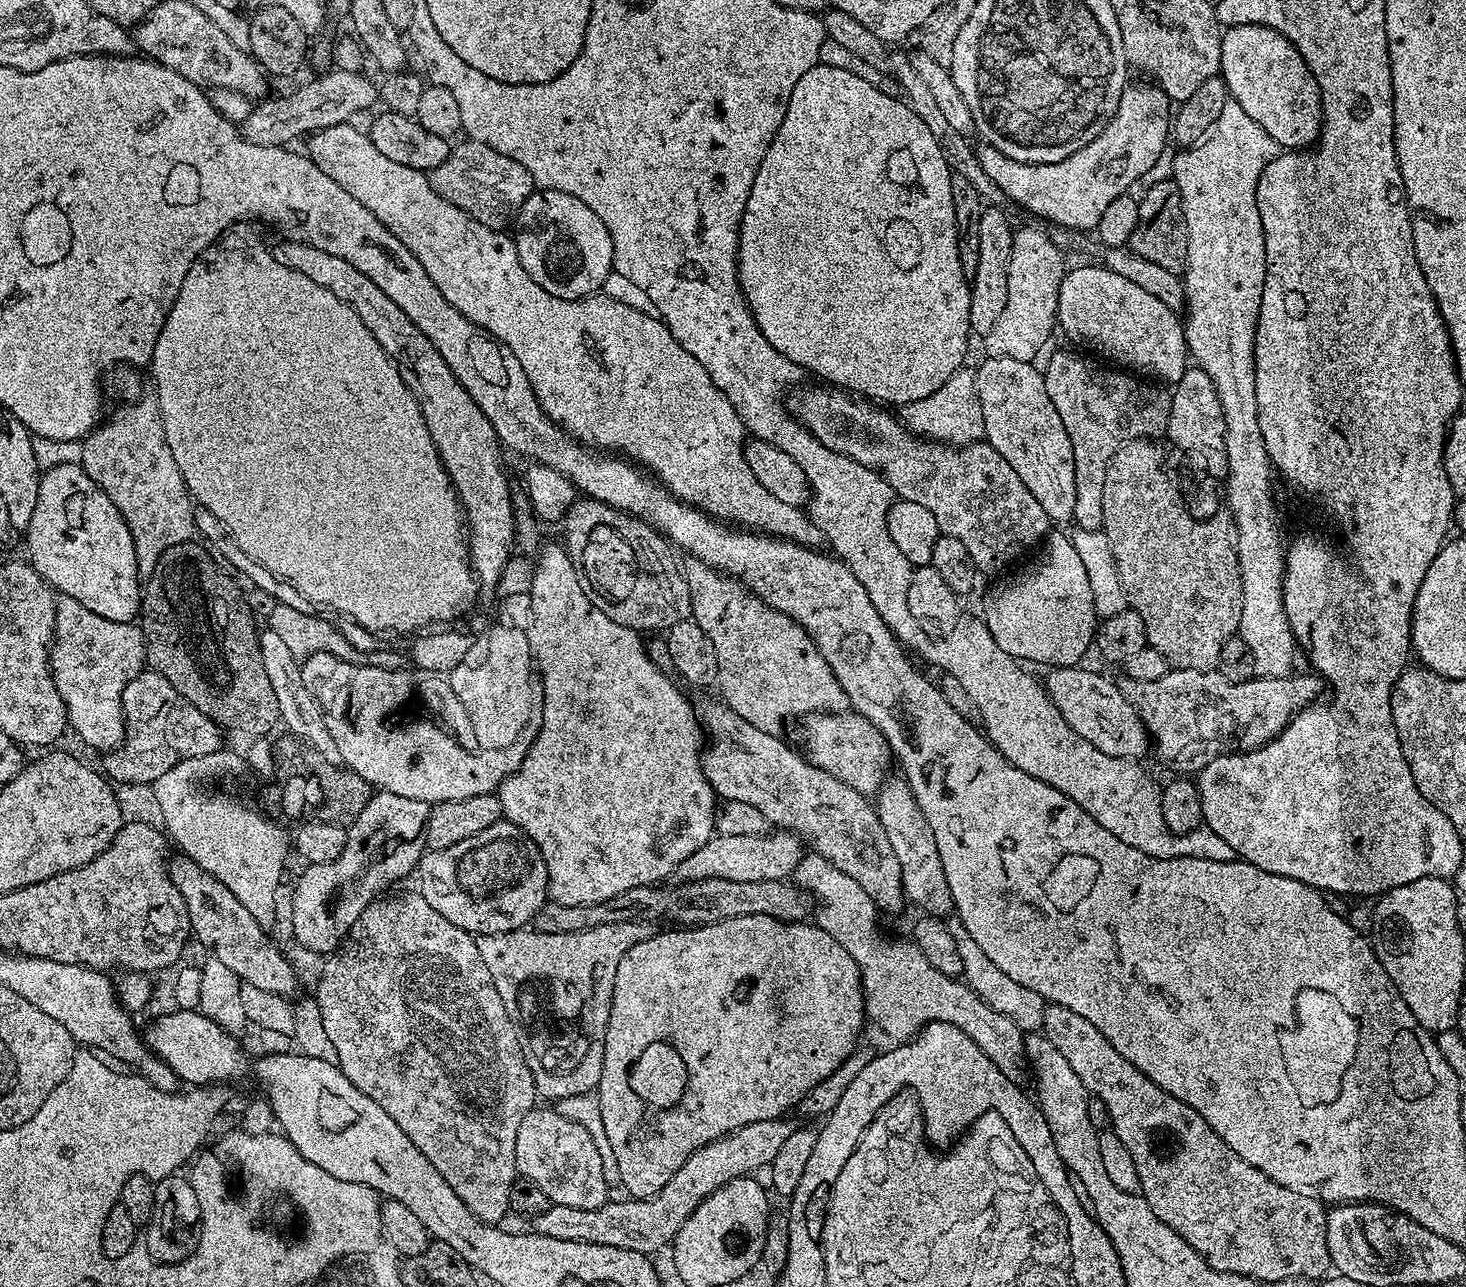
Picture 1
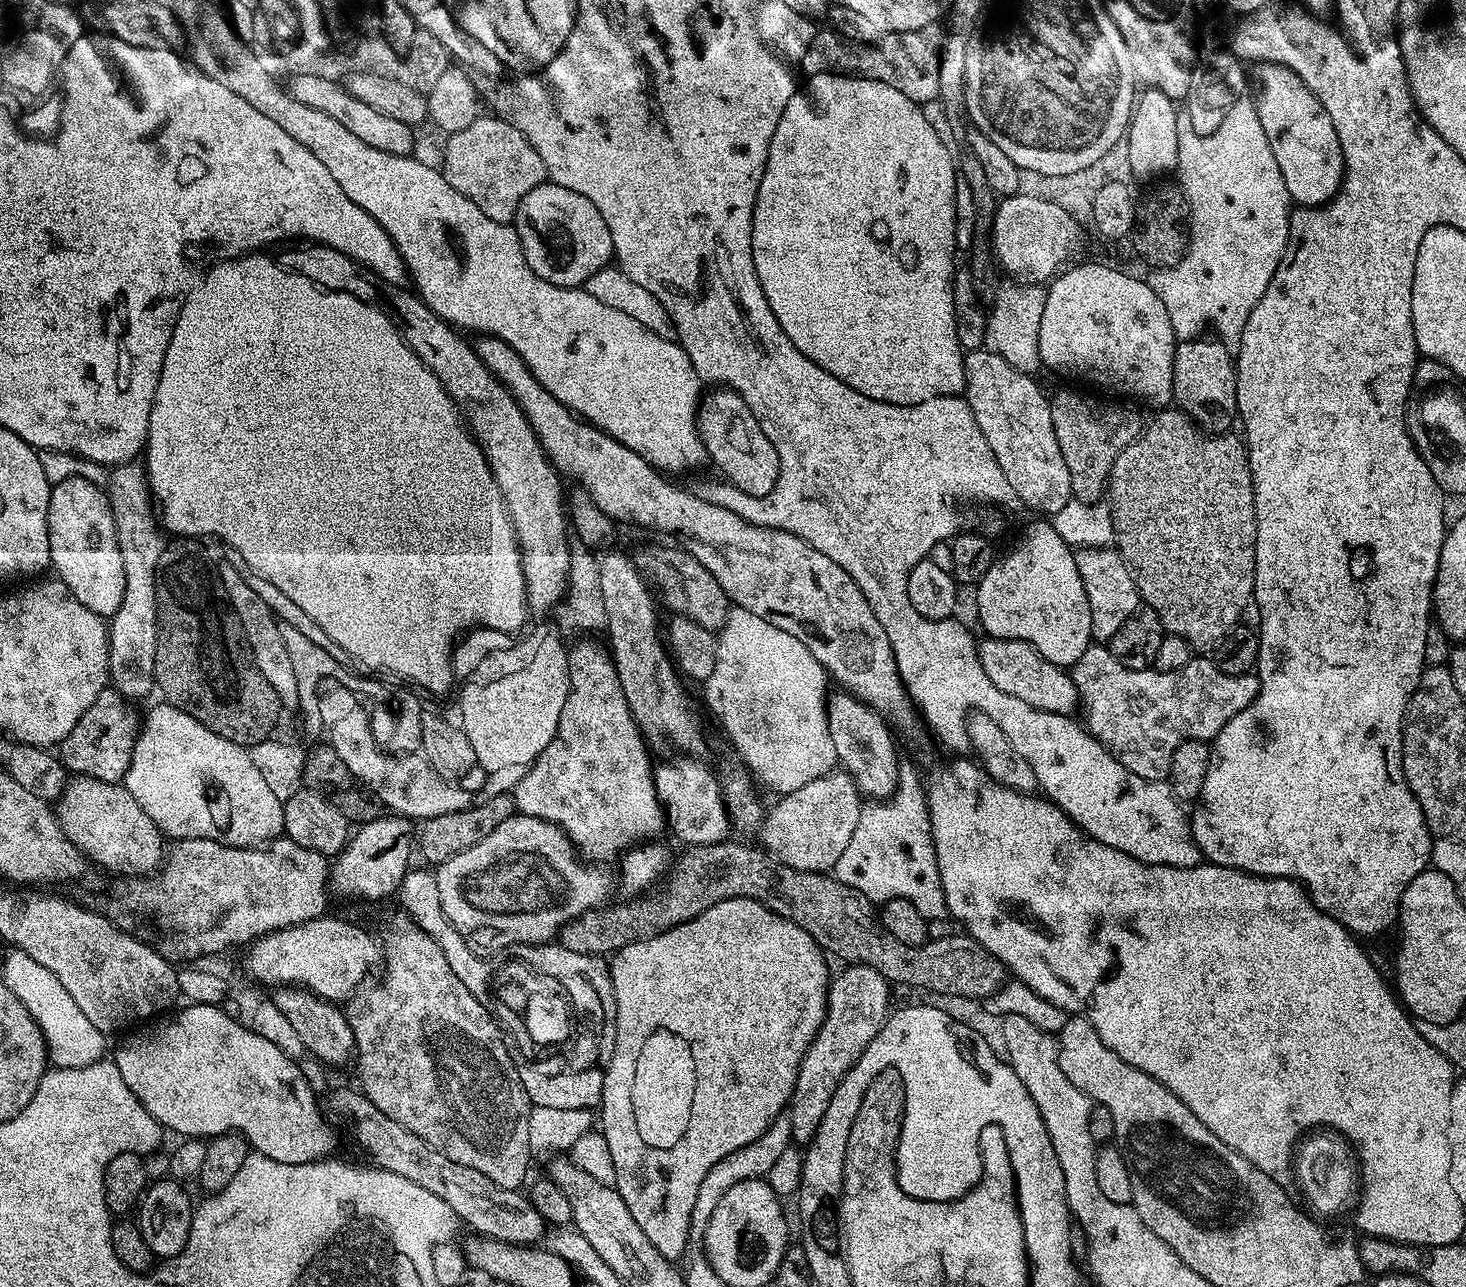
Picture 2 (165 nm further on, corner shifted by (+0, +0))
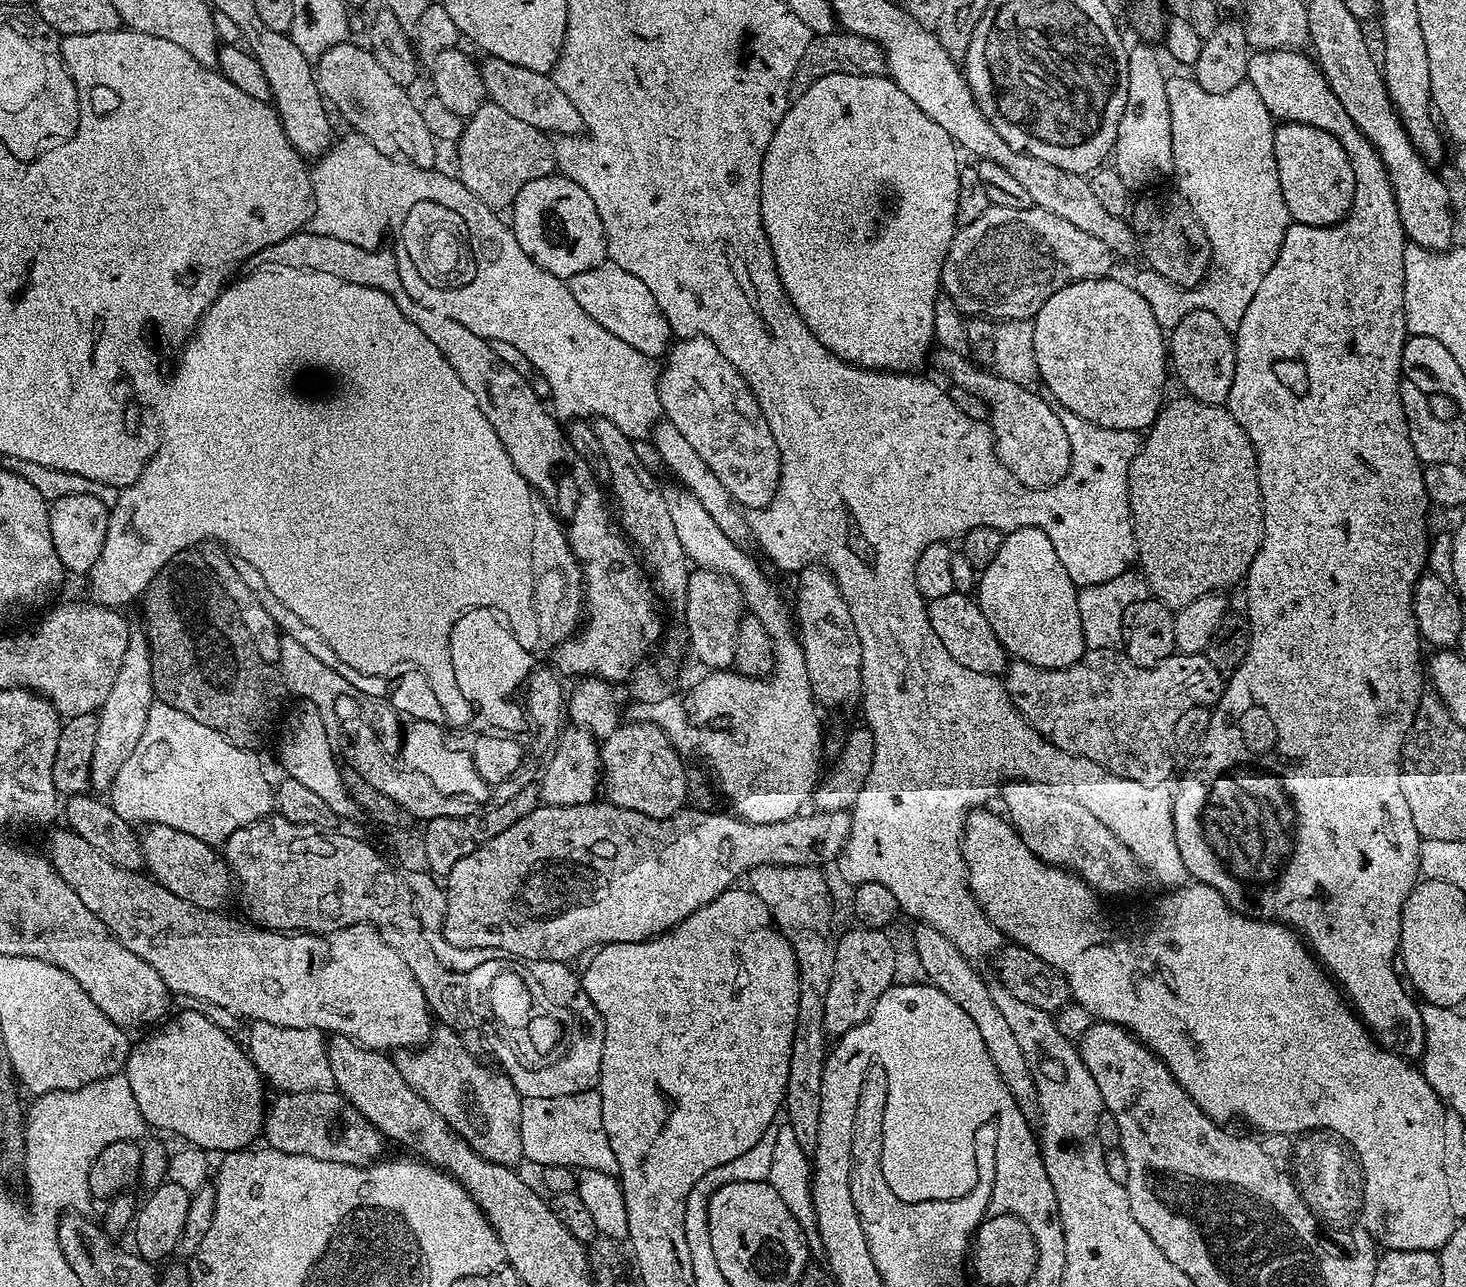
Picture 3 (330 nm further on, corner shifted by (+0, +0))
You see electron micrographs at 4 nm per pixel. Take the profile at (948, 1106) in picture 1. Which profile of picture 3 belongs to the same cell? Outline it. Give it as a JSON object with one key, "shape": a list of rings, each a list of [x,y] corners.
{"shape":[[[946,998],[944,1004],[883,1004],[879,1000],[874,1002],[863,1024],[866,1026],[866,1052],[876,1052],[875,1063],[881,1064],[888,1075],[888,1097],[882,1122],[882,1178],[889,1182],[904,1180],[902,1192],[912,1204],[942,1198],[940,1192],[932,1192],[932,1180],[945,1180],[949,1197],[965,1196],[974,1183],[972,1147],[981,1143],[982,1126],[992,1123],[997,1132],[1000,1120],[1020,1116],[1006,1082],[1002,1082],[998,1070],[994,1070],[994,1062],[990,1062],[990,1054],[986,1054],[986,1042],[982,1042],[978,1026],[974,1026],[966,1010],[950,998]]]}

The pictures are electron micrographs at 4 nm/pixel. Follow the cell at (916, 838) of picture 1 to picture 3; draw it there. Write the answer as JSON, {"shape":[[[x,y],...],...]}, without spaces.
{"shape":[[[823,566],[802,568],[798,573],[798,579],[800,579],[800,585],[796,588],[794,624],[798,629],[798,639],[806,658],[806,670],[810,678],[813,697],[823,707],[825,704],[828,708],[836,708],[839,704],[848,704],[851,700],[859,701],[862,696],[860,690],[862,686],[860,677],[862,650],[858,642],[858,630],[854,630],[854,618],[850,618],[850,606],[846,606],[846,598],[842,598],[836,581],[832,579],[832,574],[827,568]]]}

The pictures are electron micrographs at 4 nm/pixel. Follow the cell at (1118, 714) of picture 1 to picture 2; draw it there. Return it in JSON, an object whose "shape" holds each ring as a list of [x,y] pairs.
{"shape":[[[985,635],[976,645],[976,653],[980,659],[982,670],[986,670],[986,678],[1002,690],[1002,694],[1010,694],[1014,698],[1022,698],[1026,706],[1034,706],[1043,712],[1056,712],[1060,716],[1075,713],[1078,708],[1078,697],[1072,677],[1060,665],[1042,658],[1026,642],[998,638]]]}

